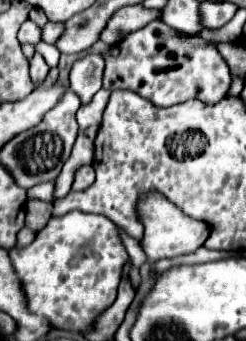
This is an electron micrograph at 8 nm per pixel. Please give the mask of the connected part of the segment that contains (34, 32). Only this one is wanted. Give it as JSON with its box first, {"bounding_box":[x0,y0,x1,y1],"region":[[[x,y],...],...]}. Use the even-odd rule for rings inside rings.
{"bounding_box":[18,19,40,43],"region":[[[28,19],[18,31],[18,41],[20,43],[38,43],[40,41],[40,27],[34,27],[34,23]]]}

